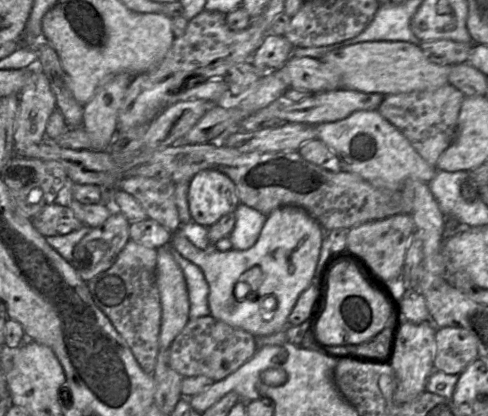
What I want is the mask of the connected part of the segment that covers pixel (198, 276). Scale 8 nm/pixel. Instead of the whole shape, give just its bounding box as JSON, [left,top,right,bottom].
[170,246,210,320]

